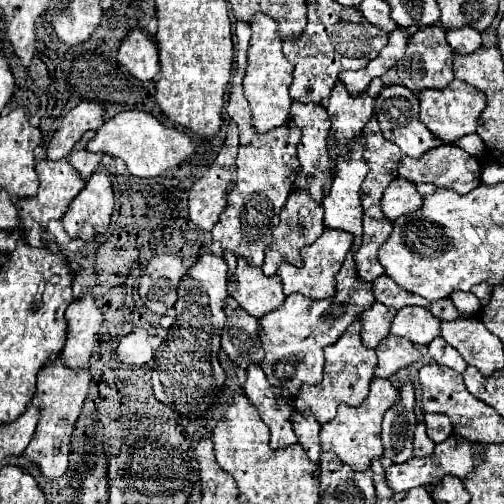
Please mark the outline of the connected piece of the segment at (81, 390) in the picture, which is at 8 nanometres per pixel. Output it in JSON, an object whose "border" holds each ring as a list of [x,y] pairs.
{"border":[[[61,354],[55,360],[49,360],[37,376],[37,400],[41,404],[41,420],[37,422],[37,430],[33,434],[33,440],[25,448],[25,456],[35,460],[41,472],[47,478],[59,478],[67,470],[67,456],[69,456],[69,438],[75,426],[75,420],[81,412],[83,400],[87,396],[87,388],[91,382],[89,368],[85,370],[71,370],[65,366]]]}

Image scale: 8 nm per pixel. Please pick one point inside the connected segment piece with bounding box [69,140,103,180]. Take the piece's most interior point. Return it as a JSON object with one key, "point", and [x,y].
{"point":[86,162]}

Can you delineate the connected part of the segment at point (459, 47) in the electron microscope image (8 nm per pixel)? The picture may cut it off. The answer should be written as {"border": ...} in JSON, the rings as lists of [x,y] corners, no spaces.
{"border":[[[459,28],[455,32],[447,32],[447,42],[459,54],[473,54],[483,46],[481,34],[473,28]]]}

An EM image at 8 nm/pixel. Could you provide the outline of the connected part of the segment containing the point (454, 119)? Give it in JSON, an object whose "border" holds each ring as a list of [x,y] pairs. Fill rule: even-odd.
{"border":[[[453,80],[443,90],[423,90],[419,94],[419,102],[421,102],[419,122],[423,122],[443,144],[453,144],[455,140],[467,134],[473,134],[479,126],[481,112],[487,106],[485,94],[479,92],[477,88],[471,88],[467,82],[461,82],[461,80]]]}

